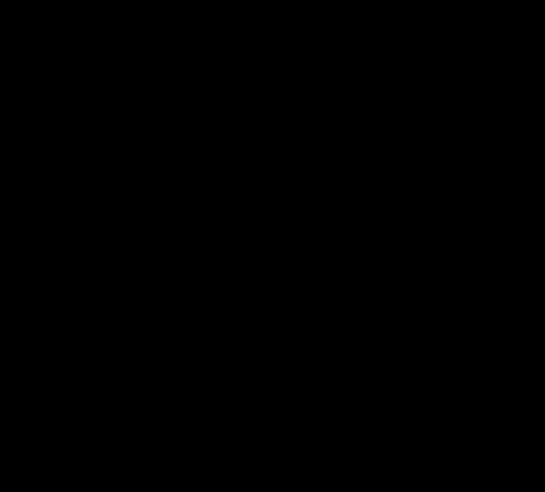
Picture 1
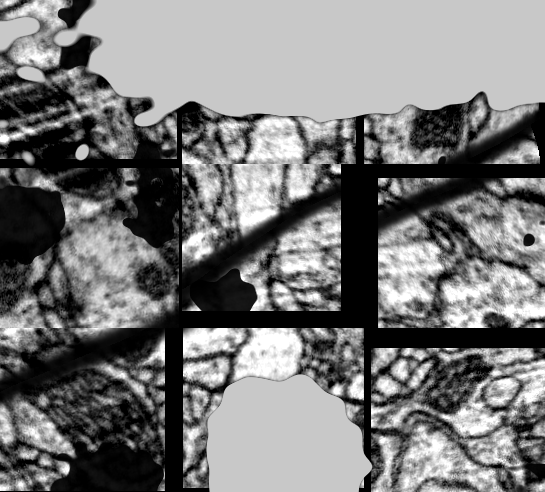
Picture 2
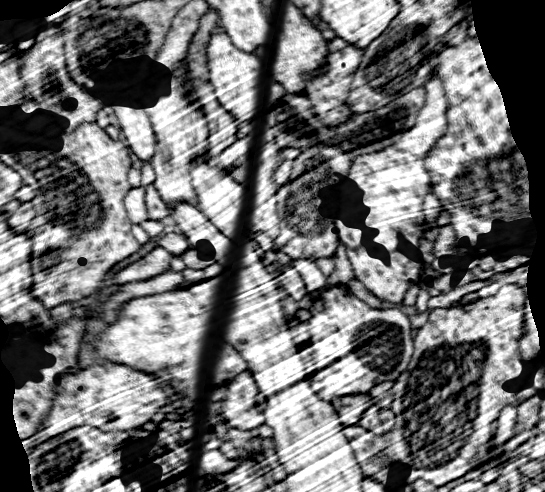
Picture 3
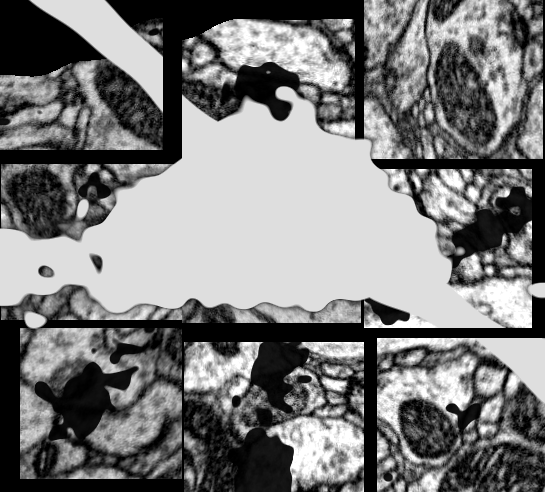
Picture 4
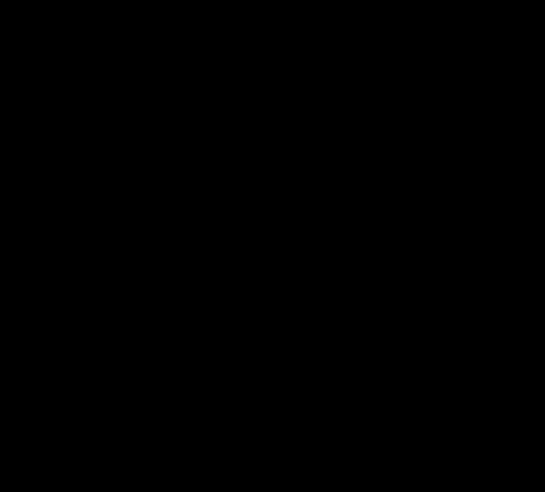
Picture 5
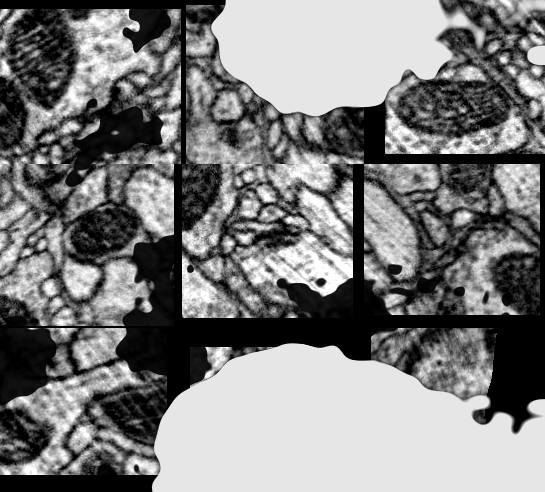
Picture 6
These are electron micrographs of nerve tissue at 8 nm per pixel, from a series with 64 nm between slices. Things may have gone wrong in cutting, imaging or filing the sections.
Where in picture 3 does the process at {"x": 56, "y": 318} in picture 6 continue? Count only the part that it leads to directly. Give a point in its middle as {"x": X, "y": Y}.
{"x": 157, "y": 208}

